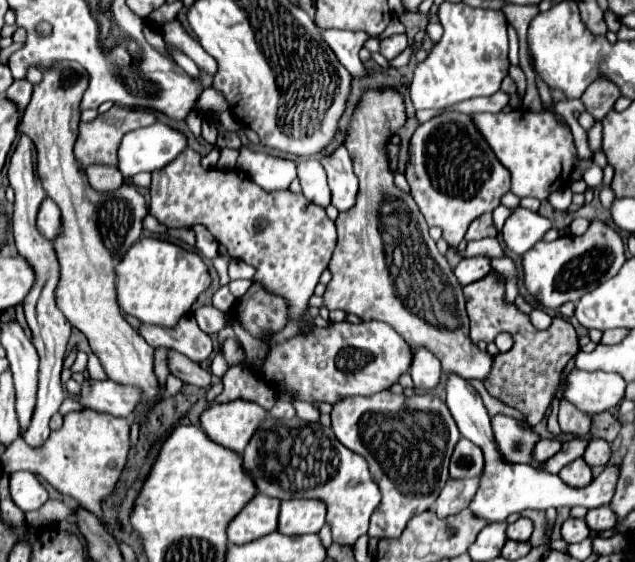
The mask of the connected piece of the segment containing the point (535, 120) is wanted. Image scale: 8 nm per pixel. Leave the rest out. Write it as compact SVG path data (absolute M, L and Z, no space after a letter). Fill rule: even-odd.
M511 110L497 114L473 114L477 128L485 136L487 144L493 146L493 152L501 164L511 172L511 192L519 198L534 197L545 200L553 190L565 186L563 172L573 170L581 160L573 142L569 126L563 126L553 112L531 112L531 110Z

